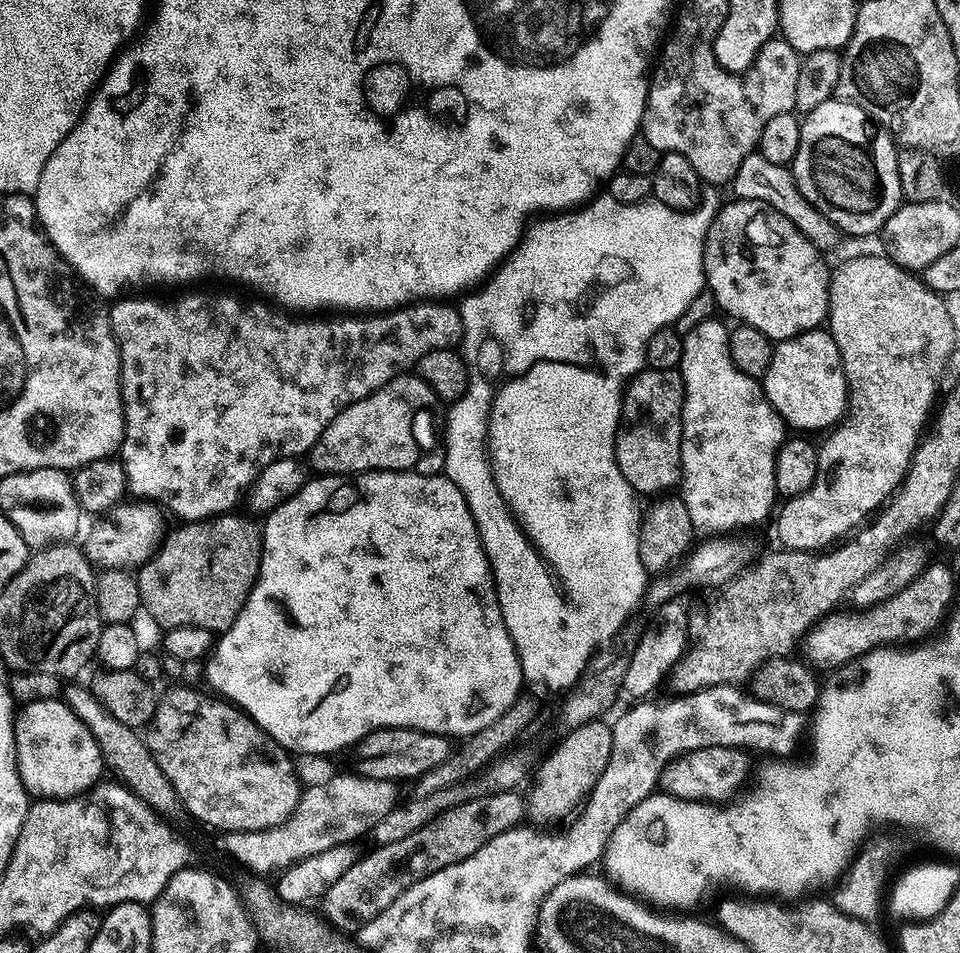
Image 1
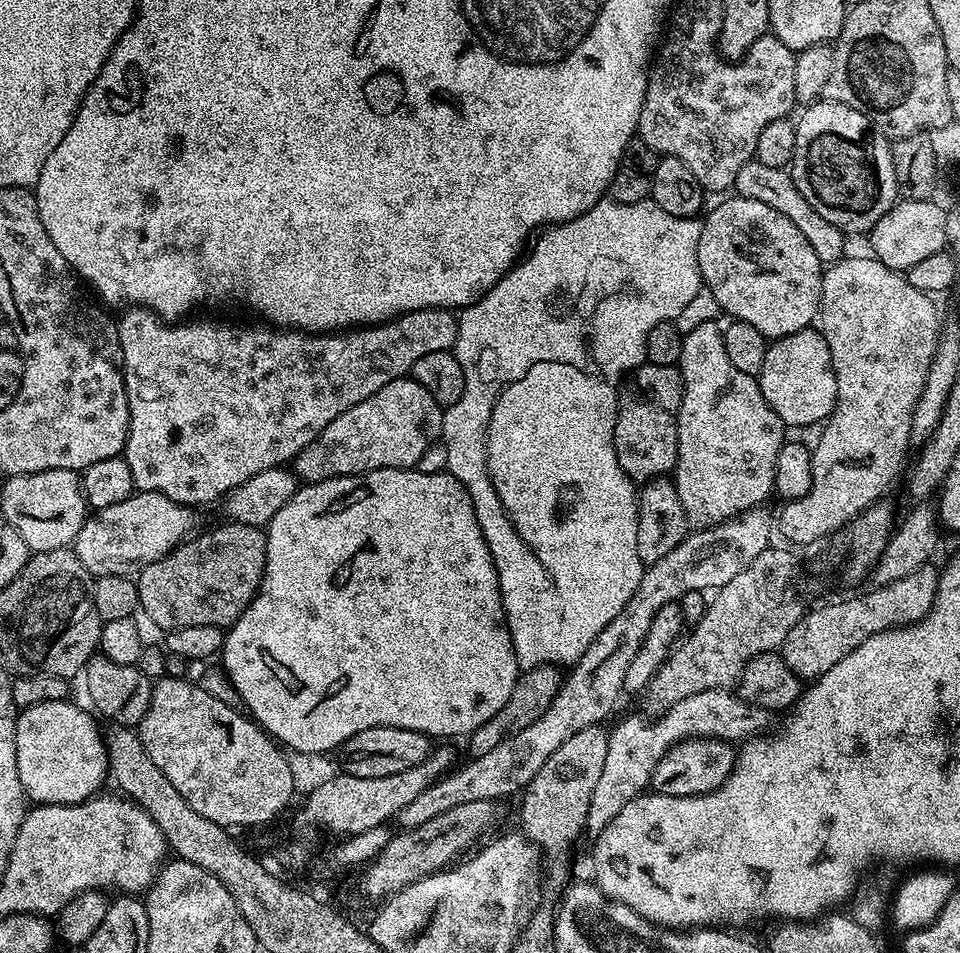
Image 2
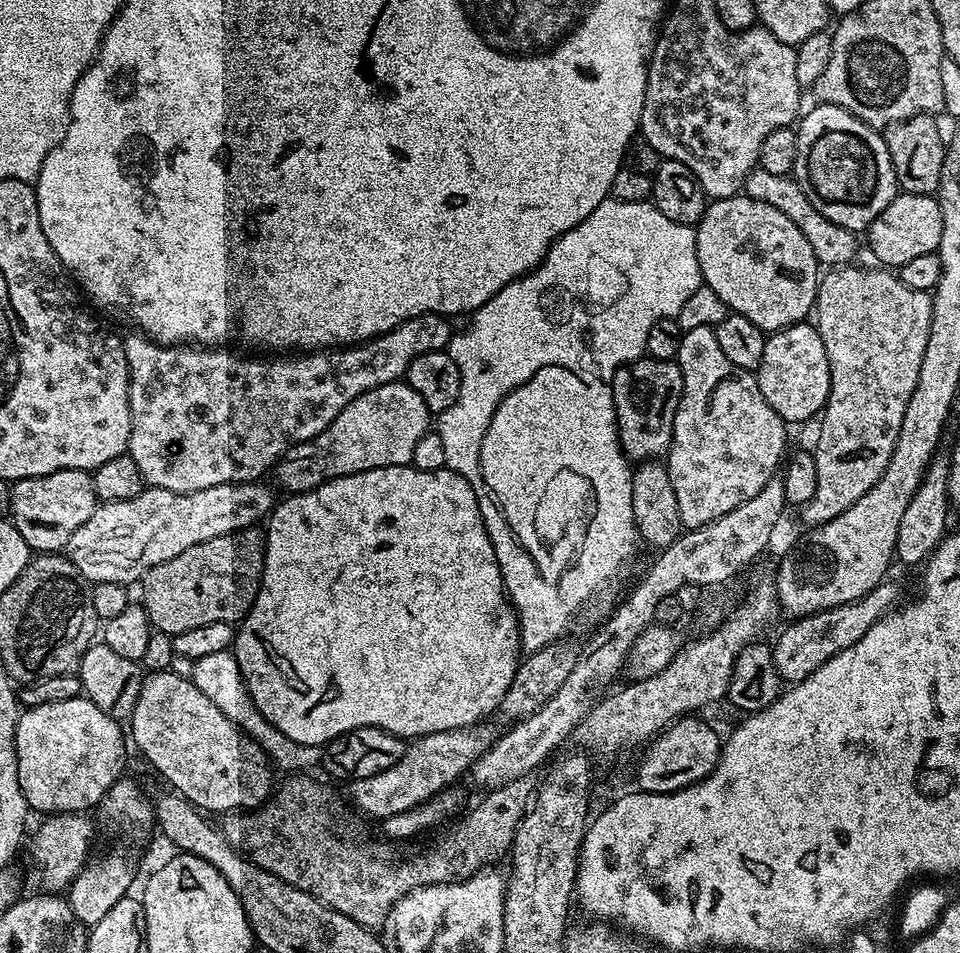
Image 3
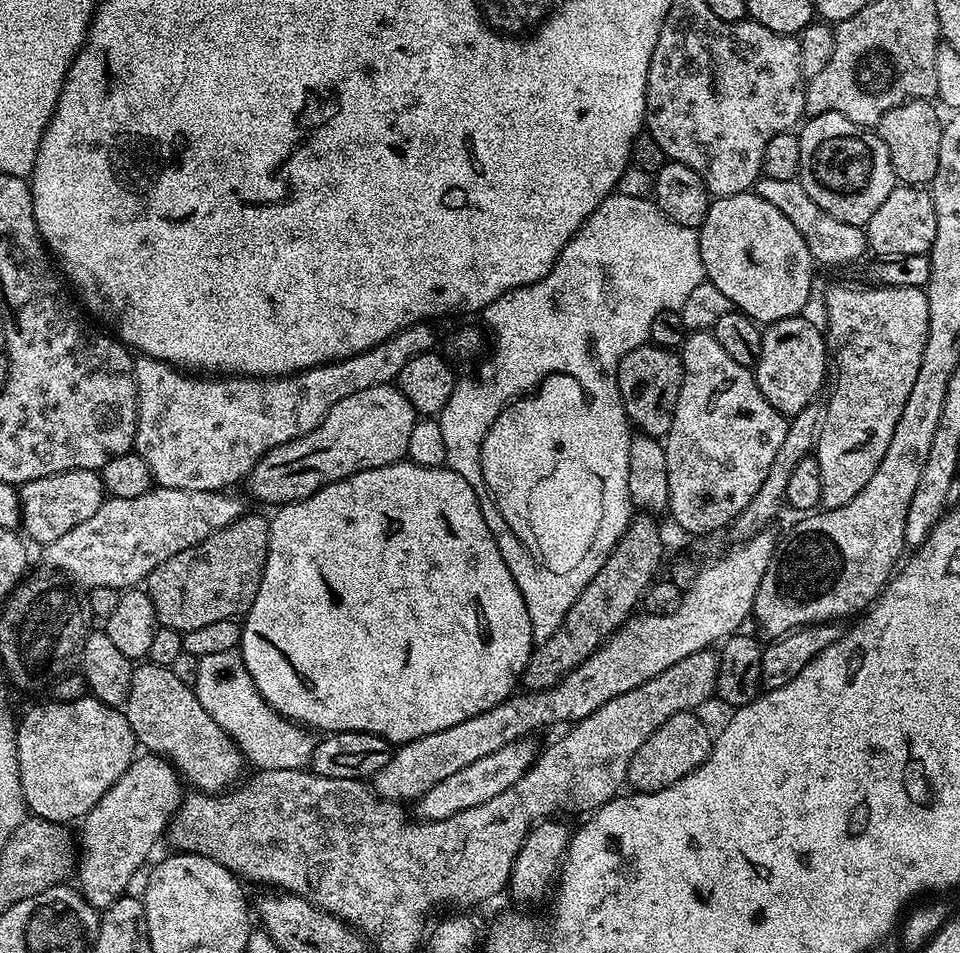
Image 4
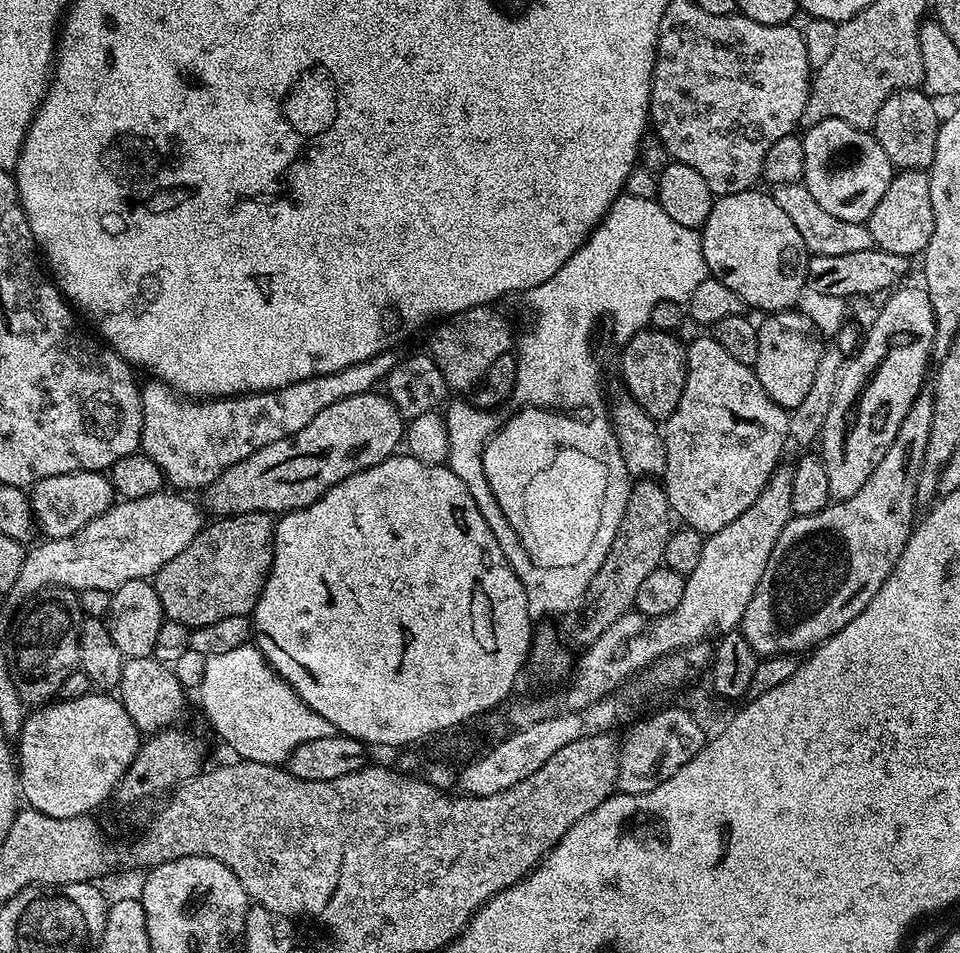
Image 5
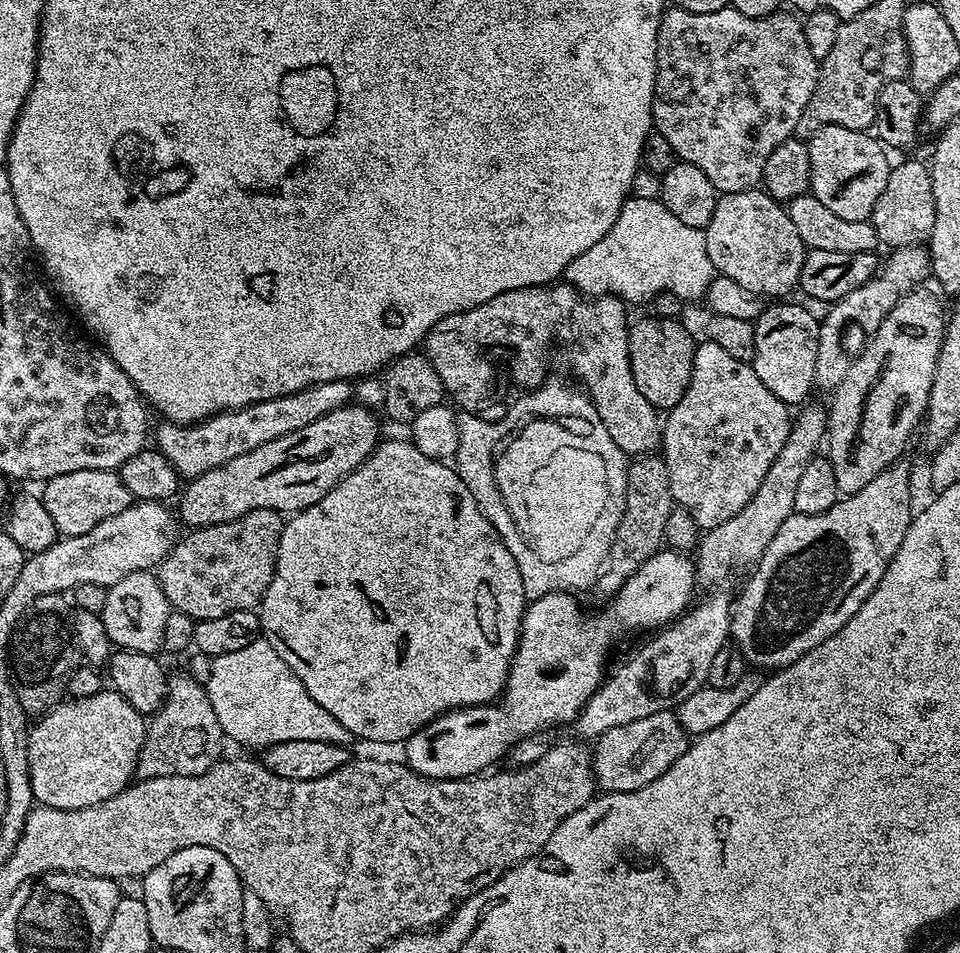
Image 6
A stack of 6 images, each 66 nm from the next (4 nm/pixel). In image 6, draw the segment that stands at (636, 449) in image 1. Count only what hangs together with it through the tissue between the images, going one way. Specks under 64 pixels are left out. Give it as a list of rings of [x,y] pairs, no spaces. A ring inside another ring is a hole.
[[[647,314],[640,321],[633,323],[628,330],[630,346],[630,370],[642,398],[650,402],[657,410],[671,410],[686,394],[690,374],[694,366],[694,354],[697,341],[679,323],[679,319],[670,316]]]

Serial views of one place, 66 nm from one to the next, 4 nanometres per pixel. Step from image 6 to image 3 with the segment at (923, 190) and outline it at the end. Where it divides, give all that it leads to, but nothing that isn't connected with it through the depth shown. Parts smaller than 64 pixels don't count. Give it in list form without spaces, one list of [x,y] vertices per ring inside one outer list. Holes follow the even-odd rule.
[[[900,192],[892,199],[890,206],[886,206],[886,210],[882,210],[878,218],[874,218],[874,222],[866,230],[867,236],[869,250],[884,266],[899,266],[922,254],[937,251],[942,242],[942,210],[939,199],[935,195]]]

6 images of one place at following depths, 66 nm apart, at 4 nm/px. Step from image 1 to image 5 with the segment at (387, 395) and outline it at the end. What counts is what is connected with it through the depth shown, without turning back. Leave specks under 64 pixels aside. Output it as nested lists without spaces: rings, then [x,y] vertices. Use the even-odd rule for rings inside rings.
[[[383,391],[342,398],[342,402],[326,406],[298,434],[278,438],[278,442],[254,450],[250,458],[242,458],[242,462],[230,466],[230,470],[203,489],[203,507],[216,518],[247,512],[283,514],[305,508],[346,478],[397,455],[396,447],[401,447],[405,431],[404,417]]]

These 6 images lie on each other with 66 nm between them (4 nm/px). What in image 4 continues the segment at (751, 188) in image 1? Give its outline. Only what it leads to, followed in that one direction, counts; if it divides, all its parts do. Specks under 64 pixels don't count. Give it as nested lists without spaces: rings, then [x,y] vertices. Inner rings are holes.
[[[761,175],[754,185],[754,191],[757,196],[766,198],[770,206],[778,206],[778,210],[782,210],[786,218],[790,218],[794,230],[802,234],[802,242],[806,242],[806,250],[810,250],[817,265],[829,264],[832,268],[840,268],[843,264],[852,264],[855,260],[862,259],[864,255],[869,255],[867,231],[861,225],[838,222],[834,214],[826,214],[826,210],[822,210],[822,206],[818,206],[818,202],[814,202],[810,194],[806,194],[799,179],[787,180]]]

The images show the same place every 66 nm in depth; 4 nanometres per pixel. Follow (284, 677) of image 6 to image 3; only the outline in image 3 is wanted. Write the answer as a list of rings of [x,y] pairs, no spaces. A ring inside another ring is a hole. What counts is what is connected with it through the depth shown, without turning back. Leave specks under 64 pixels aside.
[[[219,651],[209,654],[205,658],[194,661],[193,674],[191,679],[198,686],[198,690],[210,698],[214,706],[222,711],[222,714],[230,718],[238,727],[243,729],[252,740],[256,740],[261,749],[268,755],[269,761],[280,771],[304,772],[316,765],[320,760],[320,752],[317,747],[294,742],[286,738],[281,731],[278,731],[265,716],[253,704],[249,696],[248,688],[244,684],[240,667],[237,664],[235,655],[230,651]]]

